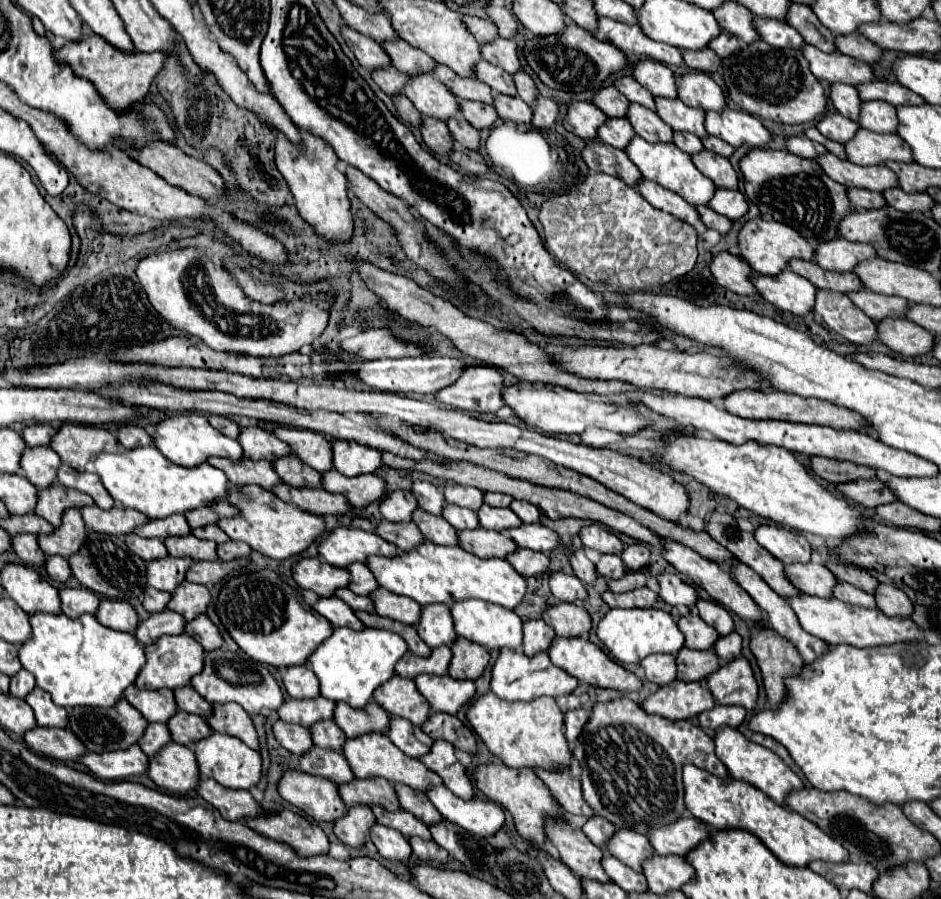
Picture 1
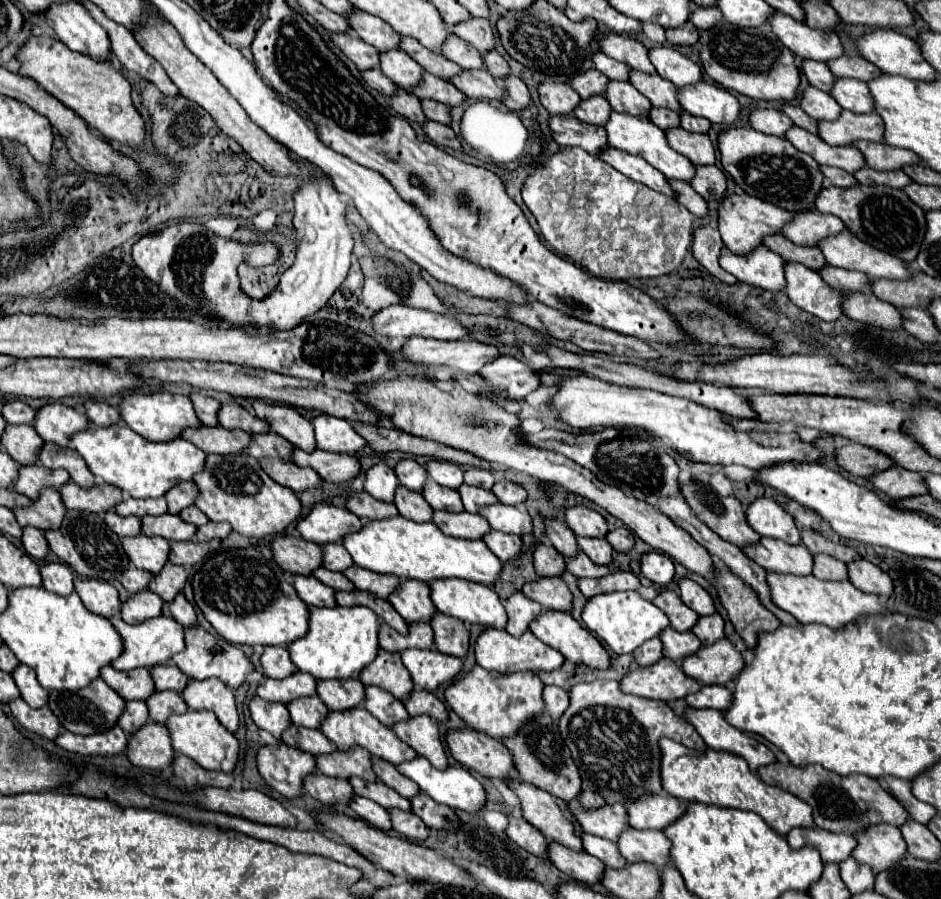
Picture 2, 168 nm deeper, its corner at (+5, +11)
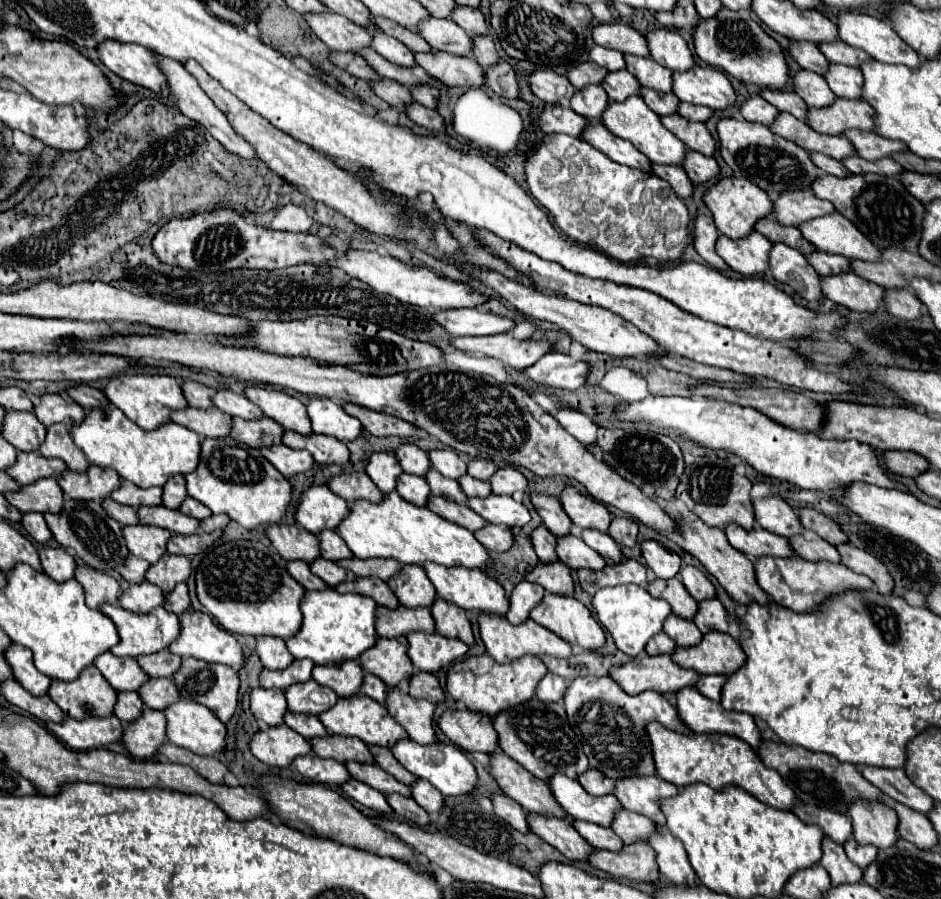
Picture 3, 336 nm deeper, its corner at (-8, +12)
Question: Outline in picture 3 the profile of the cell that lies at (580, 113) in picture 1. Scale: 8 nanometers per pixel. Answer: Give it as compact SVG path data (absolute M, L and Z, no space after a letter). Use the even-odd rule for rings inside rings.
M532 71L528 75L528 83L532 93L546 101L546 103L562 103L566 105L570 101L570 97L576 93L576 89L558 73L554 71Z

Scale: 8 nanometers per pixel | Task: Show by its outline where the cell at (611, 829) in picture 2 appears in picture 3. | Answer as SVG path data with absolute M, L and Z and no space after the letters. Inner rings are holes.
M554 775L548 779L548 787L558 801L558 805L574 819L598 823L604 827L610 827L610 821L614 819L614 813L622 809L618 805L618 799L614 795L594 797L578 785L576 779L570 779L566 775Z

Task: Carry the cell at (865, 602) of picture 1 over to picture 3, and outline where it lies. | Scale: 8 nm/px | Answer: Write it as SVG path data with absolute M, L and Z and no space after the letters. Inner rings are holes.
M804 529L802 533L794 535L788 539L790 547L794 549L796 555L808 559L808 561L832 561L832 563L840 563L838 551L834 545L830 545L828 541L824 541L820 535L816 535L814 531Z

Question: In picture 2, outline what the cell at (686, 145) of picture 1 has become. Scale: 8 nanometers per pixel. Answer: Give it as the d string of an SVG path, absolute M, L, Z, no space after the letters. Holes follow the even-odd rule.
M651 108L649 120L659 126L661 130L671 130L679 126L679 114L673 114L673 110L661 110L661 108Z

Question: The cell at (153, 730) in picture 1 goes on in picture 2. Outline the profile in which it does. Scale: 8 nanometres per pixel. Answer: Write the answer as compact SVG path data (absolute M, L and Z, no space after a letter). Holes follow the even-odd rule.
M127 702L125 714L119 718L119 726L125 734L135 734L149 720L149 710L145 702Z

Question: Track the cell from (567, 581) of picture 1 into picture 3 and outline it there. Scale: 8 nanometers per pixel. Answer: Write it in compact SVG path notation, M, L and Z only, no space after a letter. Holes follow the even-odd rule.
M538 525L538 527L532 531L530 539L532 539L532 549L536 551L536 555L538 555L538 559L540 559L542 563L550 563L550 561L556 559L556 553L554 553L556 537L554 537L544 525Z

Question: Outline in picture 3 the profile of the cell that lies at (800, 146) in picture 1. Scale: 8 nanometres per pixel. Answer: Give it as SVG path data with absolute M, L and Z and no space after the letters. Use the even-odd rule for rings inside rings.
M750 97L740 105L740 115L746 121L770 125L774 121L774 117L778 117L778 109L774 105L770 105L768 101L764 101L762 97Z

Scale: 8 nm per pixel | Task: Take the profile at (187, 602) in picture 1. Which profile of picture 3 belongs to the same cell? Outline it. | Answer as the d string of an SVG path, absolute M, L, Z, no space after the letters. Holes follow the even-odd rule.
M166 553L154 565L148 567L146 581L158 585L164 593L170 593L170 589L174 589L176 583L182 583L190 577L190 571L192 571L192 565L186 557Z

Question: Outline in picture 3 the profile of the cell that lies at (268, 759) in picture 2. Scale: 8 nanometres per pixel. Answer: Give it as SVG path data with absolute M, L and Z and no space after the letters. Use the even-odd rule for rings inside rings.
M286 723L258 731L250 739L250 753L270 767L288 767L294 757L310 753L310 743Z

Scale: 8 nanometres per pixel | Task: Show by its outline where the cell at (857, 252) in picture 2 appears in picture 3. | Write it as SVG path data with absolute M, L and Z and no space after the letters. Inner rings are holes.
M832 211L824 217L804 221L800 227L802 235L818 249L842 257L858 257L872 261L878 257L878 247L872 245L844 215Z

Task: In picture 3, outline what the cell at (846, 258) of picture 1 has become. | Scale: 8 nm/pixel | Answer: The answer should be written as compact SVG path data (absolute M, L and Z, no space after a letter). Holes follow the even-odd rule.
M786 189L772 201L772 213L782 225L798 227L806 219L832 213L834 205L814 197L810 189Z

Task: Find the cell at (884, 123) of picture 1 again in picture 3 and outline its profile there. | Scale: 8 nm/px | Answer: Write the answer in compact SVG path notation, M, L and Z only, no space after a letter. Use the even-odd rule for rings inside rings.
M830 63L828 71L824 73L824 79L836 97L846 97L846 99L862 97L862 73L858 67Z

